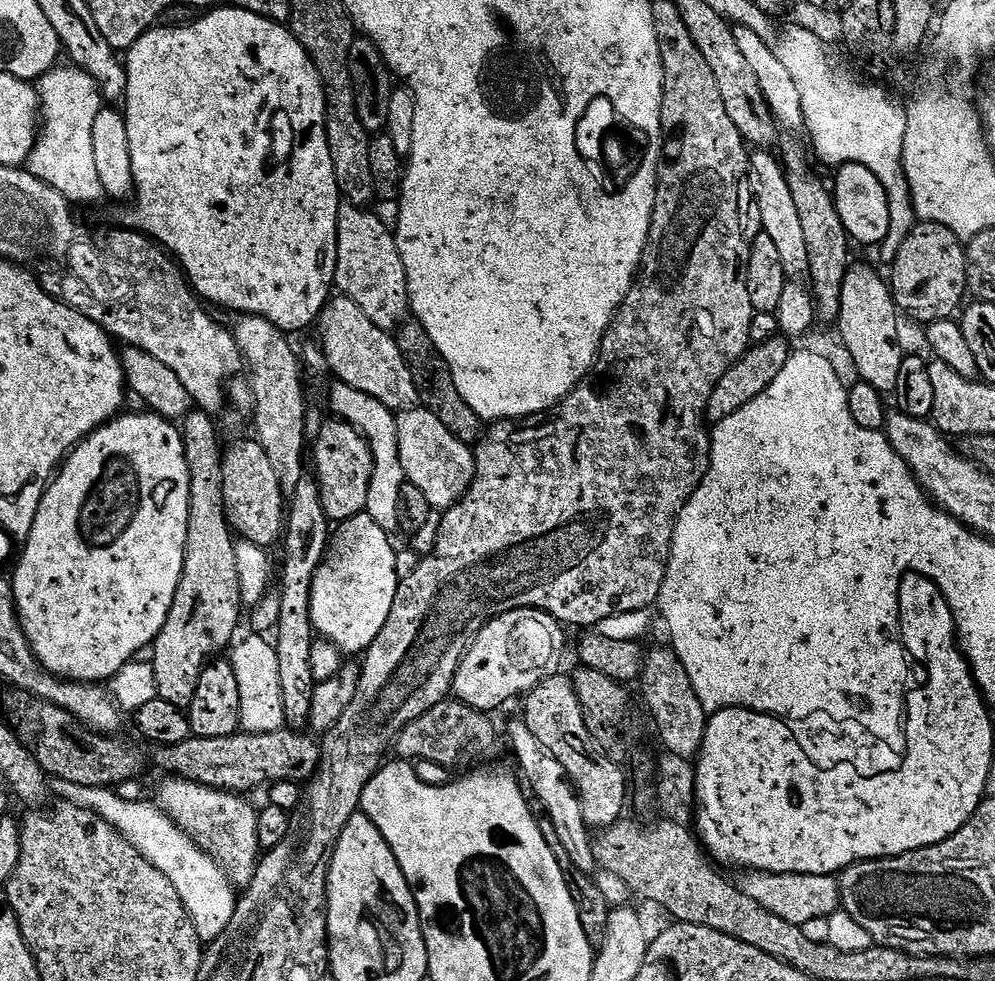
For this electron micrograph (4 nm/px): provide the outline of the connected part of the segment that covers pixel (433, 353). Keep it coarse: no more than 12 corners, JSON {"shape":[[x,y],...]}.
{"shape":[[415,322],[395,333],[418,401],[463,444],[482,421],[458,394],[450,366]]}

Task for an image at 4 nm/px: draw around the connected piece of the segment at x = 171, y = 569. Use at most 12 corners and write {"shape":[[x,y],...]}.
{"shape":[[181,429],[72,449],[11,577],[51,676],[103,685],[182,578]]}

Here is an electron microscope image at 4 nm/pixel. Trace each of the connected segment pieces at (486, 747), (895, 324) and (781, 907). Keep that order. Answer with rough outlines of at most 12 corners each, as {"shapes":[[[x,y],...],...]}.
{"shapes":[[[455,698],[410,722],[395,755],[440,768],[496,752],[489,713]],[[853,263],[840,340],[861,381],[895,393],[906,349],[887,279]],[[745,871],[746,898],[809,926],[841,911],[835,875]]]}

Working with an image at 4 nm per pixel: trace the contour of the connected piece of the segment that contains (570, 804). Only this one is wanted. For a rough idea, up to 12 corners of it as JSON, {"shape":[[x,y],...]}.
{"shape":[[522,718],[508,740],[551,835],[578,870],[597,866],[580,795]]}

